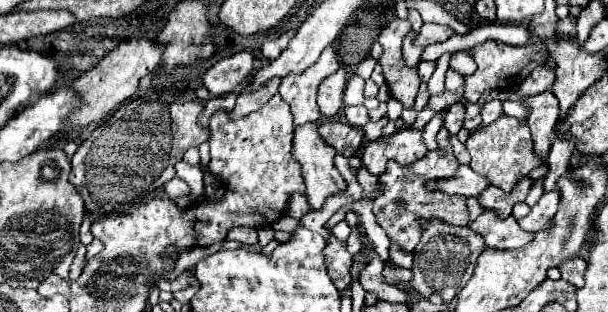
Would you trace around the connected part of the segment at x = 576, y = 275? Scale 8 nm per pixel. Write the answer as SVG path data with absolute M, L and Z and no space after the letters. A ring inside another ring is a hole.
M571 257L569 261L563 261L559 265L559 271L561 271L561 277L565 281L573 283L575 287L581 287L583 285L583 273L585 273L585 261L579 257Z

